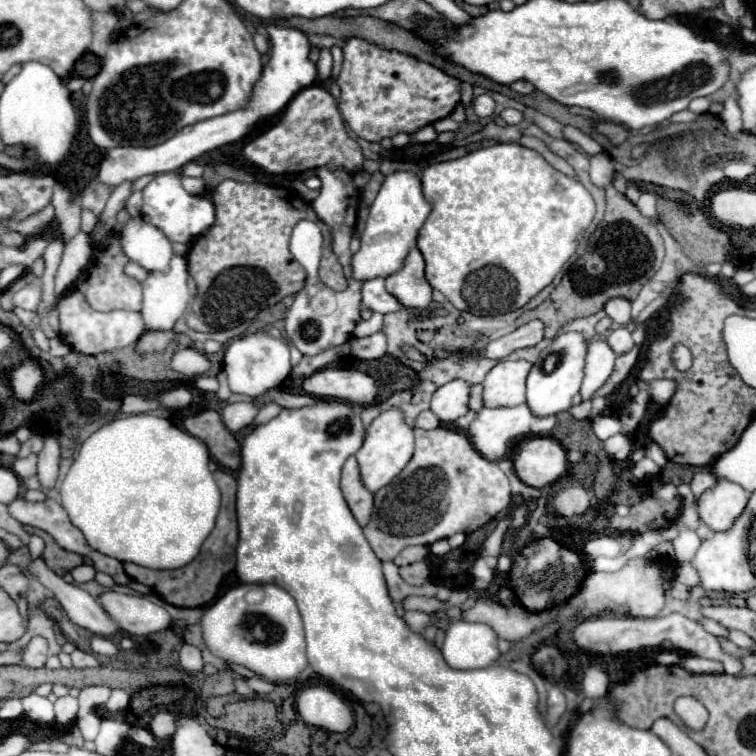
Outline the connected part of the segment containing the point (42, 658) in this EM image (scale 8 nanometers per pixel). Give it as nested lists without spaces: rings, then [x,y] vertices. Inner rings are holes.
[[[42,637],[32,639],[28,643],[28,649],[24,651],[26,665],[28,667],[44,667],[44,663],[46,663],[46,649],[48,649],[46,639],[42,639]]]

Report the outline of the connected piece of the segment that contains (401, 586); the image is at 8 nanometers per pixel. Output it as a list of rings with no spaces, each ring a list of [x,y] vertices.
[[[390,561],[384,563],[384,577],[386,577],[386,585],[388,585],[390,599],[394,603],[400,603],[404,597],[418,595],[422,591],[422,587],[412,587],[412,585],[404,583],[402,577],[398,575],[398,567],[394,563],[390,563]]]

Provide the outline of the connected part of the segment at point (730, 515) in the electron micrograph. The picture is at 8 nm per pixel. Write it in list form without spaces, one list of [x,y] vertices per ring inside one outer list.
[[[720,479],[718,485],[710,491],[706,491],[698,501],[700,519],[712,529],[712,531],[724,531],[732,527],[732,521],[740,517],[748,503],[748,493],[726,479]]]

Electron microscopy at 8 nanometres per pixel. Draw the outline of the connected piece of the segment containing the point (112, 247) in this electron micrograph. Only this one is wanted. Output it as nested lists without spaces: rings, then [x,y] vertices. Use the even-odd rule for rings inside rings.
[[[126,211],[118,213],[118,225],[116,229],[112,229],[108,233],[108,237],[104,239],[104,243],[100,247],[94,249],[94,259],[92,265],[80,275],[76,287],[84,293],[84,297],[88,299],[88,303],[94,309],[102,309],[102,311],[110,311],[110,309],[140,309],[142,305],[142,285],[130,277],[126,277],[122,273],[124,265],[128,263],[126,255],[120,249],[120,227],[122,223],[128,219],[130,215]]]

